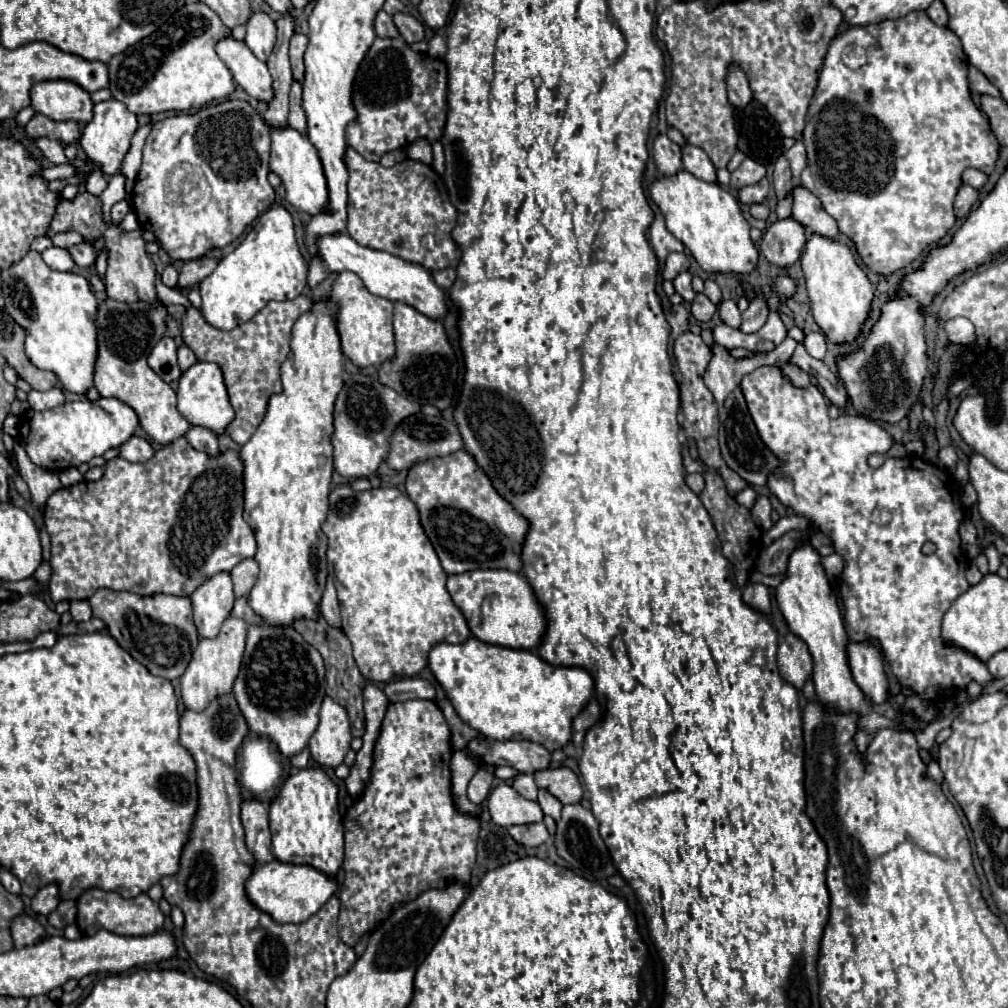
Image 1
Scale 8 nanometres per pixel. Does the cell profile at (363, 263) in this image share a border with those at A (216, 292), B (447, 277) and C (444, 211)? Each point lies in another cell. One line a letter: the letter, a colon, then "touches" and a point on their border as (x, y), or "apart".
A: touches (307, 277)
B: touches (435, 283)
C: touches (386, 252)

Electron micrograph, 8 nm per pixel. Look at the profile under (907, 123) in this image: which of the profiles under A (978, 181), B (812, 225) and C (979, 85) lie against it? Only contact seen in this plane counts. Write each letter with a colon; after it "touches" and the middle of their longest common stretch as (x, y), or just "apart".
A: touches (972, 168)
B: touches (821, 206)
C: touches (967, 80)

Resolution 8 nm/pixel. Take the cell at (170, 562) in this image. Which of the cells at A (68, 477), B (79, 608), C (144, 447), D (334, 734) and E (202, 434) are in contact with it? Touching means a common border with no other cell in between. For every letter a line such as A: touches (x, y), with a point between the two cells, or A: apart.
A: touches (73, 484)
B: touches (79, 599)
C: touches (135, 462)
D: apart
E: touches (199, 450)

